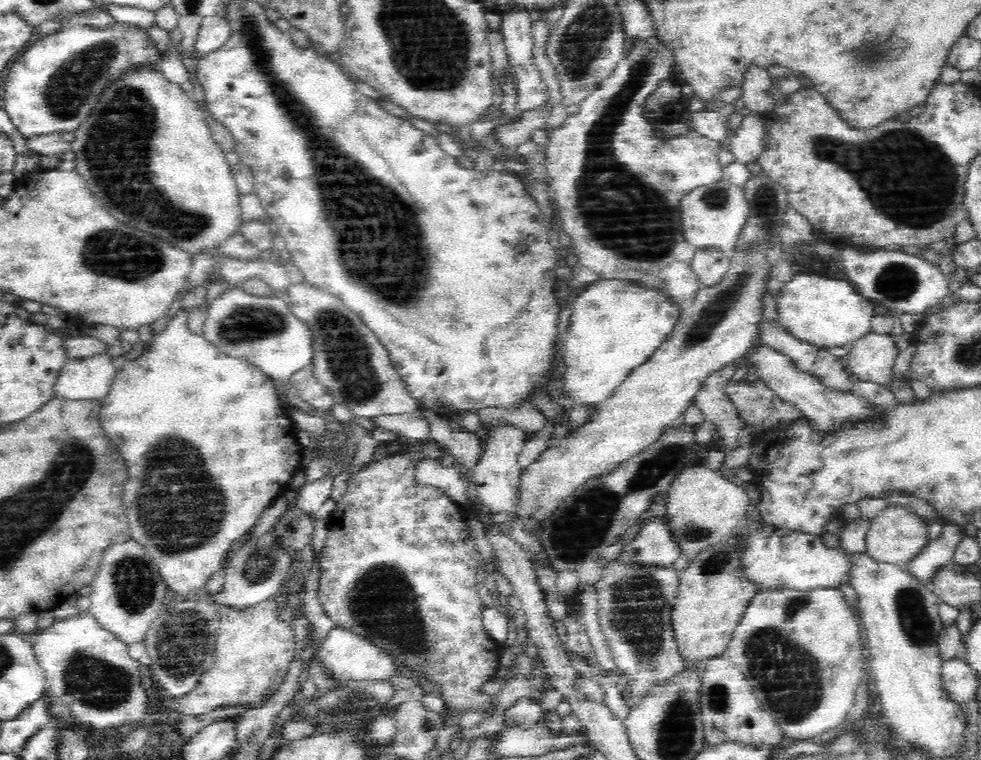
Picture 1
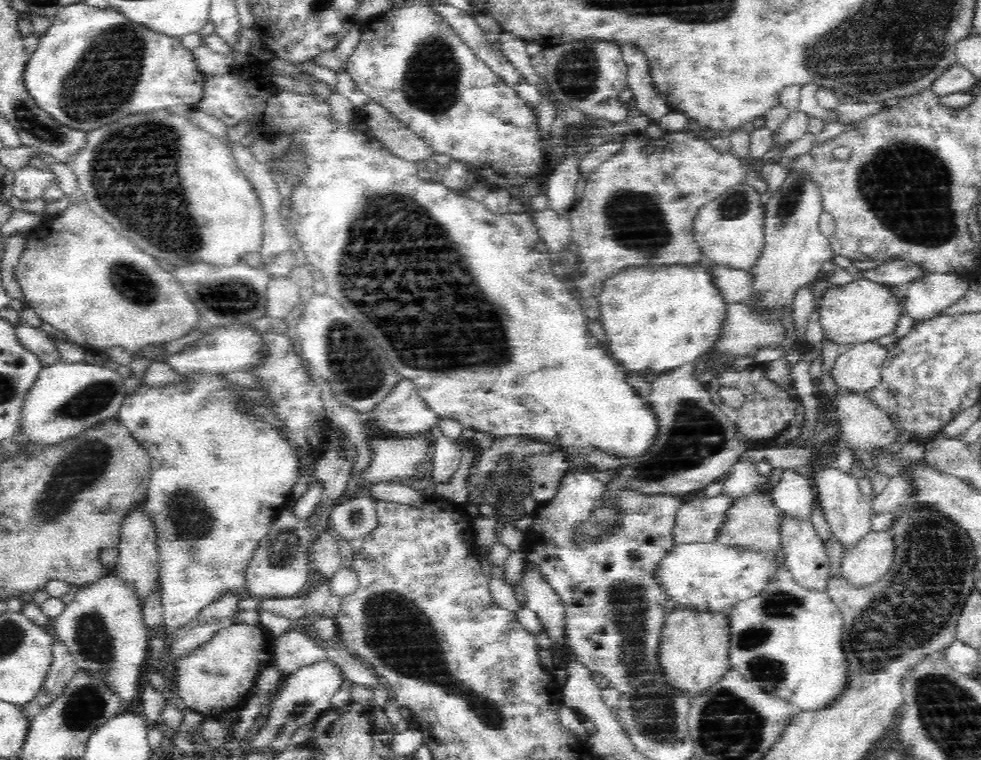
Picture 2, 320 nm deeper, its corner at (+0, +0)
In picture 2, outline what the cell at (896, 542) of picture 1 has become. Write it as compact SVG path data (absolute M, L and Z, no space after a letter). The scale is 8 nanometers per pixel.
M890 528L870 531L856 548L843 552L840 578L856 586L880 581L892 572L896 540Z

